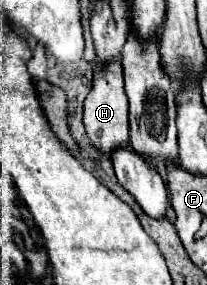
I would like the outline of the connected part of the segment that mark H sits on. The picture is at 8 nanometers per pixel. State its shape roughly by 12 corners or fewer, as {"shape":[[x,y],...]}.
{"shape":[[118,60],[94,68],[84,126],[110,156],[128,142]]}

